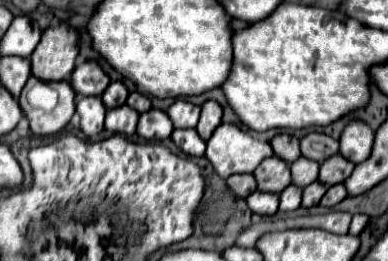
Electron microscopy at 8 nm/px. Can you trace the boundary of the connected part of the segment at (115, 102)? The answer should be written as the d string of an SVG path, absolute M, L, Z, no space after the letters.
M111 82L109 88L103 92L101 100L107 108L117 108L117 106L123 106L125 100L127 100L127 86L123 82Z

